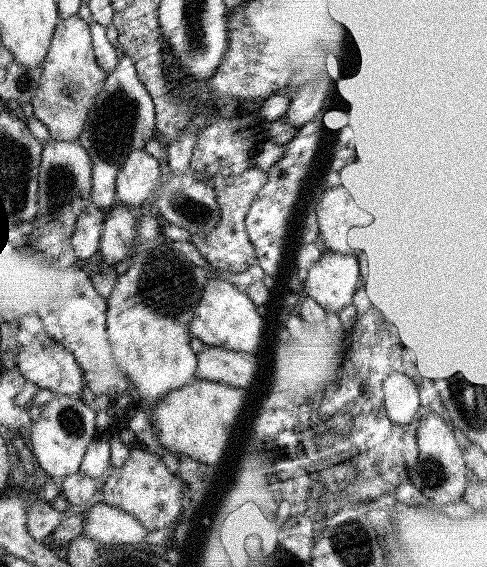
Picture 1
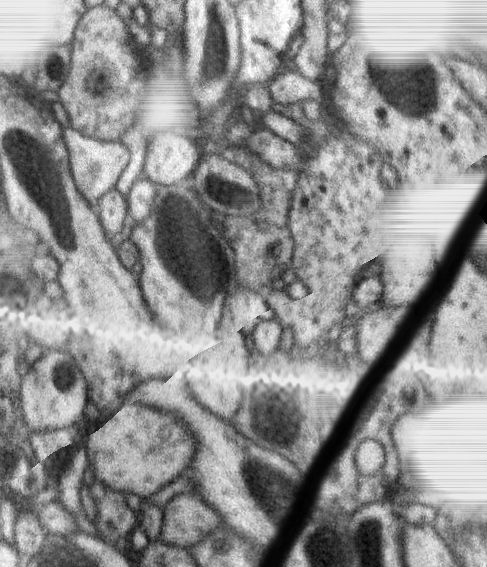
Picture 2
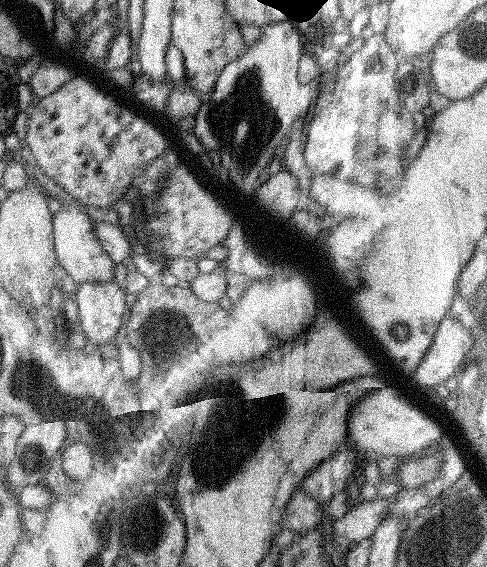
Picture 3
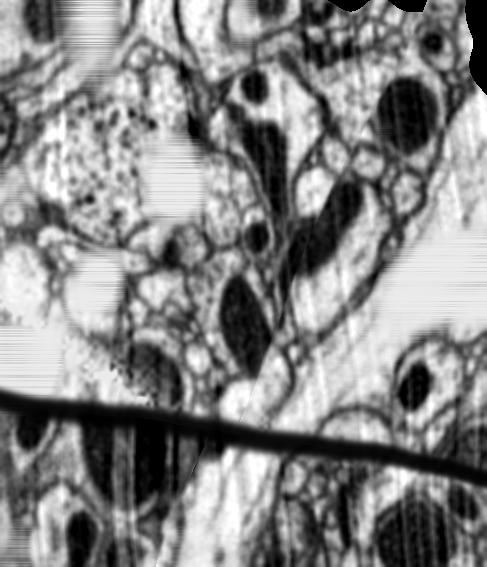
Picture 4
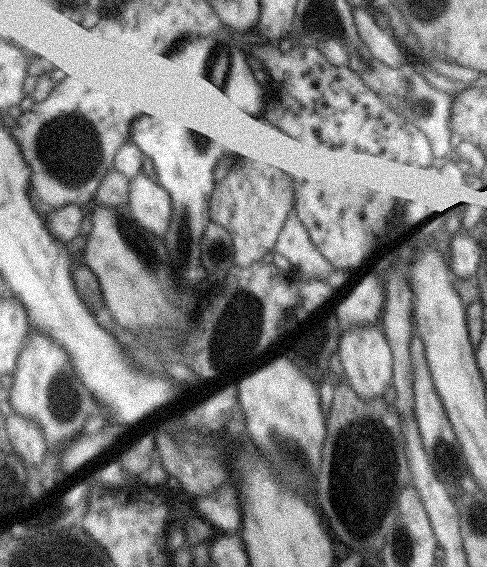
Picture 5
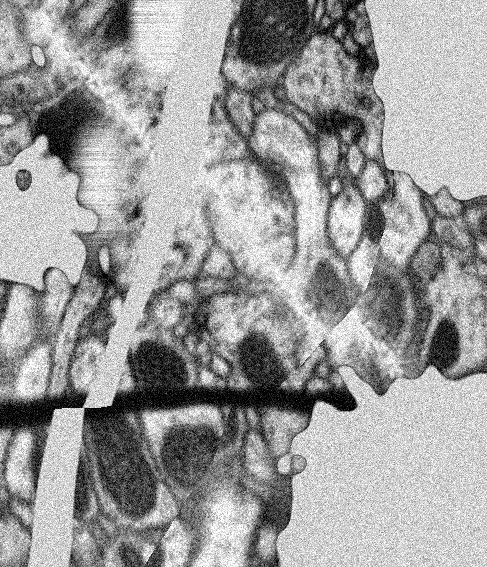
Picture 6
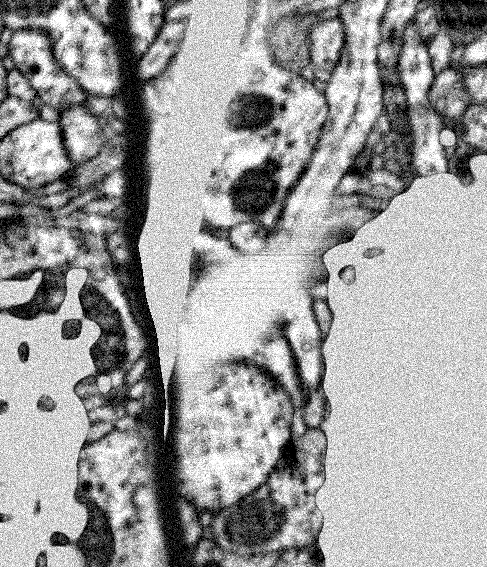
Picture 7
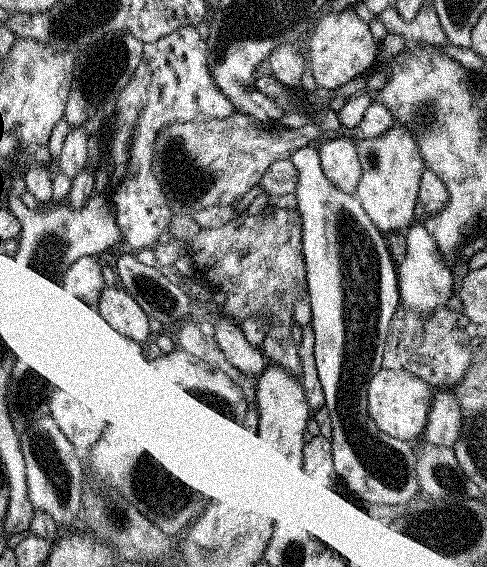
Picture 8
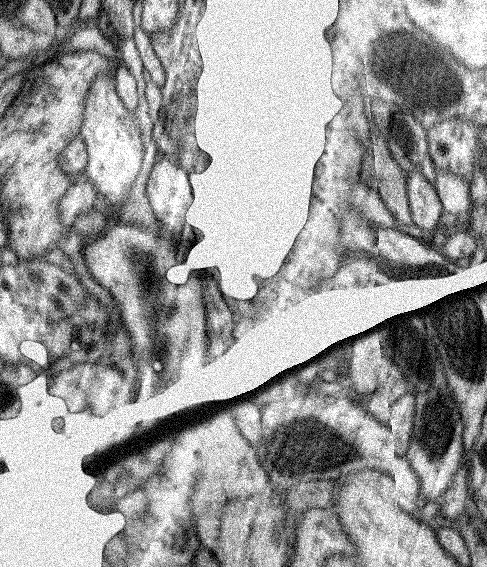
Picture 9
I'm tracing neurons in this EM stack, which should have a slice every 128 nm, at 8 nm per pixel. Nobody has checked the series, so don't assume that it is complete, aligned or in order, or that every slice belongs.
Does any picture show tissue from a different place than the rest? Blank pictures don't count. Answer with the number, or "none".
7

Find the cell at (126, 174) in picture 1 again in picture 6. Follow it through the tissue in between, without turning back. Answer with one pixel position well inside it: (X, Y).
(346, 216)

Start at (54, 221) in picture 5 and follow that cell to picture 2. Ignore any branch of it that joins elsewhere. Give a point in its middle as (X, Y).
(112, 207)

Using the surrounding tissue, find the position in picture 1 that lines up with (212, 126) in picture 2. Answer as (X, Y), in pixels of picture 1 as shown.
(189, 146)

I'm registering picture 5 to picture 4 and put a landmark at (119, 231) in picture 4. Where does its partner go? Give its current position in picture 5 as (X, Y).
(345, 236)

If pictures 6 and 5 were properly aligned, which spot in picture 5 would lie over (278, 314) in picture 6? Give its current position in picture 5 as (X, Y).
(230, 294)

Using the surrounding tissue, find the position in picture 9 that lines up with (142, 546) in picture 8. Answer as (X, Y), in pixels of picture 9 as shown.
(325, 498)

